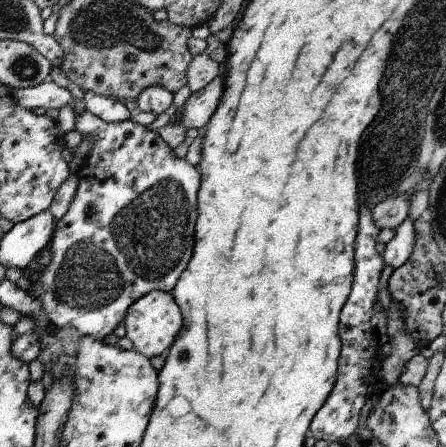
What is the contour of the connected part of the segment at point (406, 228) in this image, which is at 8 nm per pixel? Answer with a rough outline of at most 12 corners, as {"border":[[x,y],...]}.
{"border":[[408,214],[385,246],[384,264],[400,268],[412,254],[416,230]]}

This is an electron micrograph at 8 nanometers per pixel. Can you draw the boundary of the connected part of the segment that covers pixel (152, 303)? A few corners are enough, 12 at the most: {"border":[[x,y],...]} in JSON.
{"border":[[170,294],[132,304],[125,336],[147,357],[176,340],[182,314]]}

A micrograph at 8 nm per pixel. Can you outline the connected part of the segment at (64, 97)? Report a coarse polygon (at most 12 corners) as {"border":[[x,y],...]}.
{"border":[[54,81],[15,89],[24,108],[74,107],[70,91]]}

